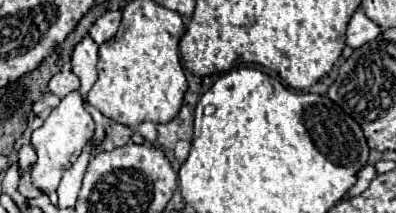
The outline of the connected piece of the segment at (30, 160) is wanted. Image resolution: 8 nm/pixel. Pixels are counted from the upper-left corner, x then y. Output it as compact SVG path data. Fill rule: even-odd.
M25 143L19 149L19 167L21 167L21 173L25 173L35 161L37 161L37 153L33 151L33 145L31 143Z

